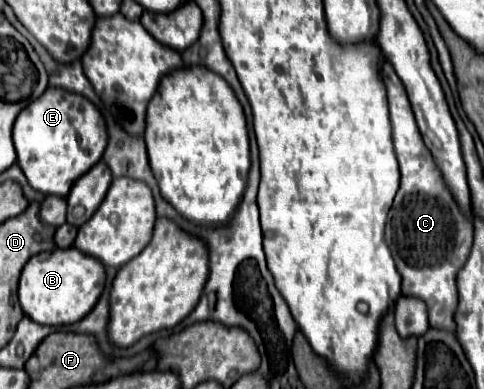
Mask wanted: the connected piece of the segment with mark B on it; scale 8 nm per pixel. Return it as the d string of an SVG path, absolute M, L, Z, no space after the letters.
M53 249L33 255L23 267L19 281L19 303L27 317L41 325L69 325L83 319L97 303L105 287L105 267L87 259L83 251Z

